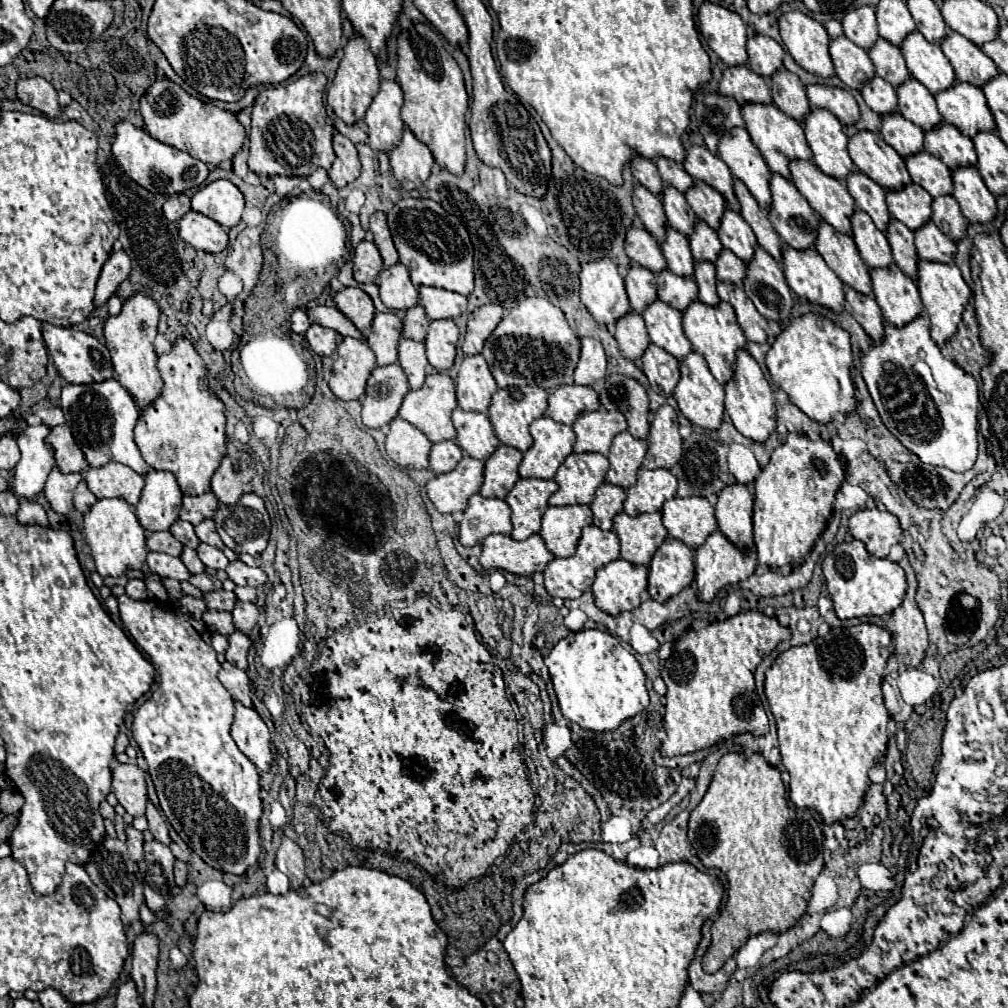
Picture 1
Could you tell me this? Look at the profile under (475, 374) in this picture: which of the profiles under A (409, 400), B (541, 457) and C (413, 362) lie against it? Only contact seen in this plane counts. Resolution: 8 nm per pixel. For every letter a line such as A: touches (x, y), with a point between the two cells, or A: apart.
A: touches (455, 393)
B: apart
C: apart

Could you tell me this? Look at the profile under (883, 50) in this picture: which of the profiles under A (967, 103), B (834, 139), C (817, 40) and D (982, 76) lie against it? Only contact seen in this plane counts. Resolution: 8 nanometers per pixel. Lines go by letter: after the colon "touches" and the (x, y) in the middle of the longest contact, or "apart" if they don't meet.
A: apart
B: apart
C: apart
D: apart

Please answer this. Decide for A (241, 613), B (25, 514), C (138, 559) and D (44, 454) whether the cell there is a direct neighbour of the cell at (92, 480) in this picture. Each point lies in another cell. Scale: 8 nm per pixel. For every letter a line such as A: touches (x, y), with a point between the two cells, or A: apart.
A: apart
B: apart
C: touches (118, 497)
D: apart

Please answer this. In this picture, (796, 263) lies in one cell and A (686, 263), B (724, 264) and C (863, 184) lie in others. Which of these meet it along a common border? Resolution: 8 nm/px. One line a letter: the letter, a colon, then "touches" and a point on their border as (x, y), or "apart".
A: apart
B: apart
C: apart

